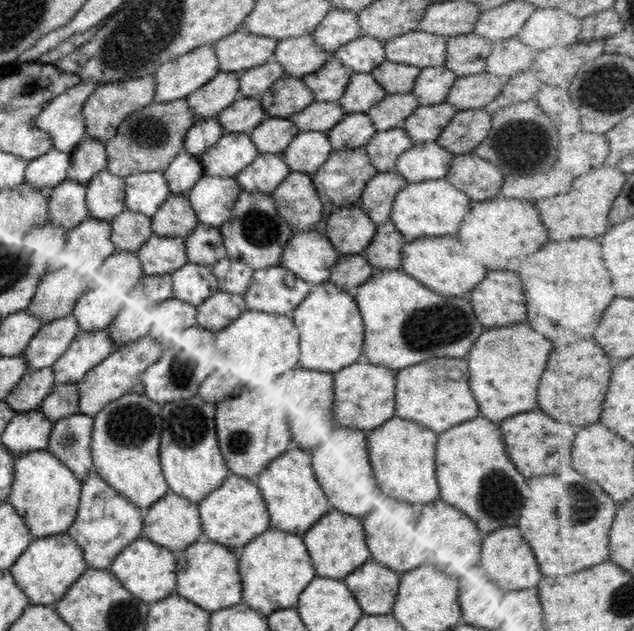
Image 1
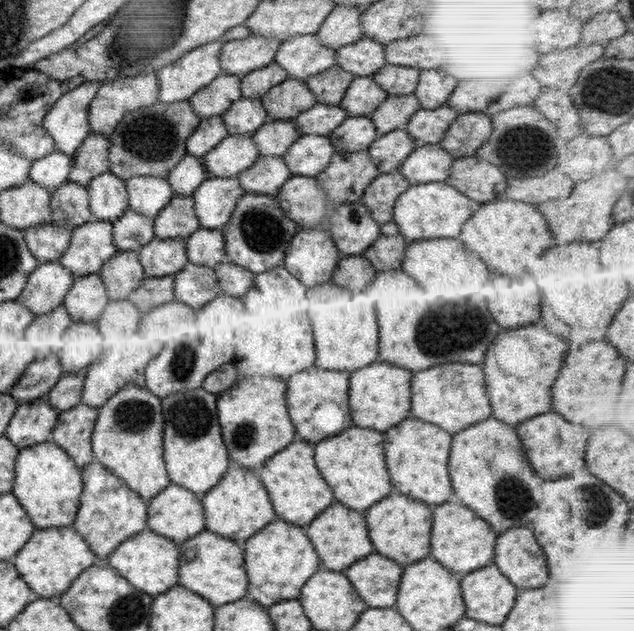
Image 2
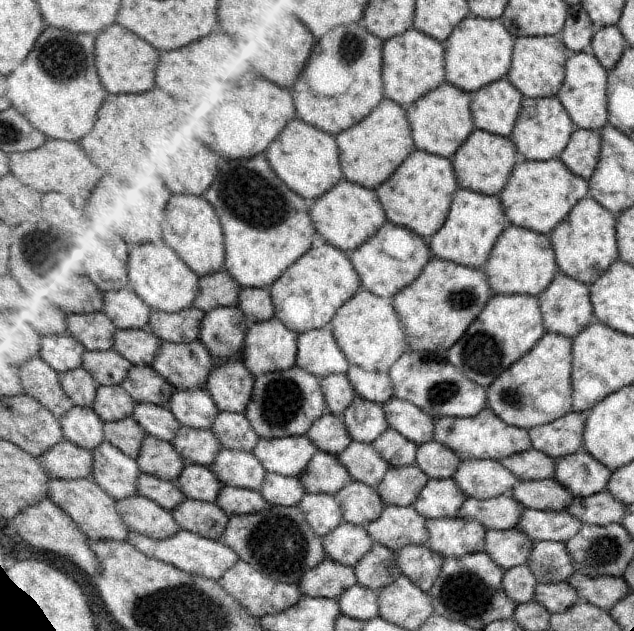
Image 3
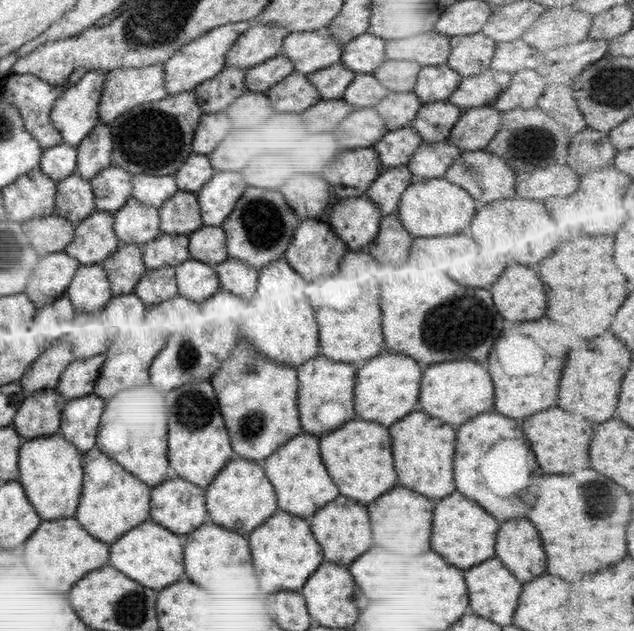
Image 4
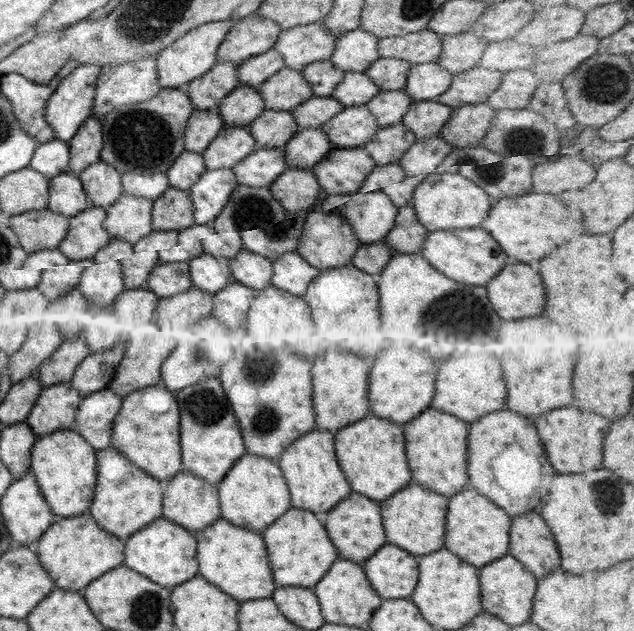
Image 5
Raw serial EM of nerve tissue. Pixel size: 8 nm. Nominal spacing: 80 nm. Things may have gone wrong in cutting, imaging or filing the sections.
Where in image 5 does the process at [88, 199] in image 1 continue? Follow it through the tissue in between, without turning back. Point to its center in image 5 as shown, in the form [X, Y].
[101, 184]

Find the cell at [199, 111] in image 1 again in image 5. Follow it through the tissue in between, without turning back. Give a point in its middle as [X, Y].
[205, 93]

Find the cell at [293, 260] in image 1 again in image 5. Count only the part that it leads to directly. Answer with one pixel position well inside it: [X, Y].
[328, 242]

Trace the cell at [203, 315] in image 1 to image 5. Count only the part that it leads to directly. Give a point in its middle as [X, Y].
[231, 304]

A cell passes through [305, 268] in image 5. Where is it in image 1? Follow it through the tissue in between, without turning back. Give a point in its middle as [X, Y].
[272, 290]

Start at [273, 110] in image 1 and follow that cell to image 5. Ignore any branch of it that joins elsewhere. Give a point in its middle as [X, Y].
[287, 89]

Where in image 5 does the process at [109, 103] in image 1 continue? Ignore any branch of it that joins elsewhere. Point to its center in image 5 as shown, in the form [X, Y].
[117, 85]

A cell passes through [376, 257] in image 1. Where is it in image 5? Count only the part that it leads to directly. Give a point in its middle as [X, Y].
[407, 237]

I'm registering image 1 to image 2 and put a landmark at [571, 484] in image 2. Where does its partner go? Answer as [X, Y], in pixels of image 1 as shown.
[558, 480]

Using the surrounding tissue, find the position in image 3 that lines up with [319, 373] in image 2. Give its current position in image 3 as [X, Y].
[370, 278]

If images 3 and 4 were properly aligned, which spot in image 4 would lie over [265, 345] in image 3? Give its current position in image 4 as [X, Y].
[315, 251]

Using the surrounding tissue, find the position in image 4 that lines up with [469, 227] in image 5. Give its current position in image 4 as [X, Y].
[457, 231]

